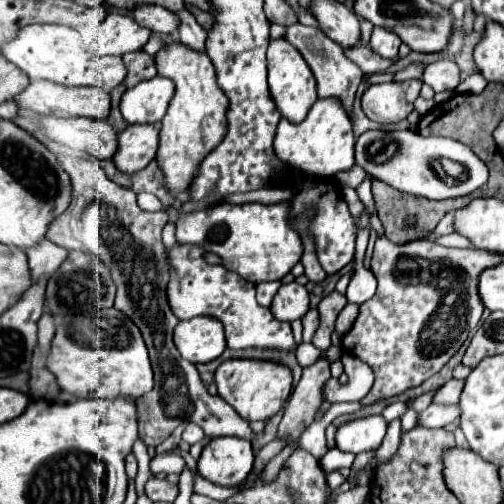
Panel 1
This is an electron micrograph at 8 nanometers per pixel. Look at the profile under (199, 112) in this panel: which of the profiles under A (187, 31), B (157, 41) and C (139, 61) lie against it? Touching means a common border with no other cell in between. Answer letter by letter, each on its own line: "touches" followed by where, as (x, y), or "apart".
A: touches (189, 47)
B: touches (162, 49)
C: touches (155, 65)

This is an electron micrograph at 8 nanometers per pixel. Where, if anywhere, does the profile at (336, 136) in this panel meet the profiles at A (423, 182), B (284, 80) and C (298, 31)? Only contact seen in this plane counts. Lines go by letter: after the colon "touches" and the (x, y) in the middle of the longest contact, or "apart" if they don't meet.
A: touches (354, 152)
B: touches (301, 120)
C: touches (340, 104)

